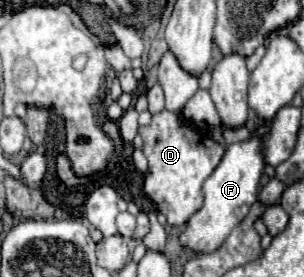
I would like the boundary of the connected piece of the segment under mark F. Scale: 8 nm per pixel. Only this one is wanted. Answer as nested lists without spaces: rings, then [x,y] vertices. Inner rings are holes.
[[[264,121],[246,141],[226,145],[224,157],[214,169],[214,173],[204,183],[204,205],[198,209],[190,219],[186,231],[180,235],[182,245],[196,253],[208,253],[216,251],[228,233],[246,217],[252,203],[258,195],[258,183],[264,173],[264,137],[268,135],[268,129],[272,127],[272,121]]]

